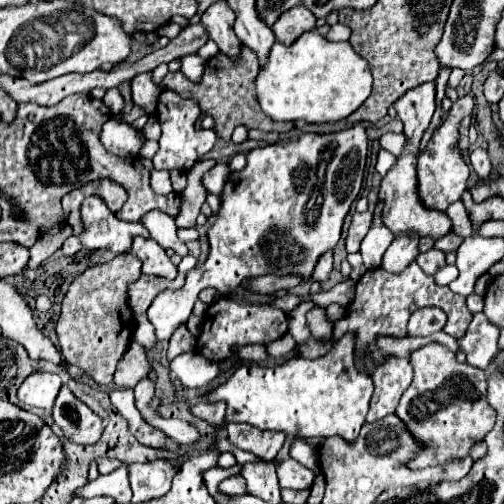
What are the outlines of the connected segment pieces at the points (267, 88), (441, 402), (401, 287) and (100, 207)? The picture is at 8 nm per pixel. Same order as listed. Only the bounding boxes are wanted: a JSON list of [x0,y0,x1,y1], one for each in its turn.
[[254,30,372,122],[396,342,496,468],[334,262,472,362],[76,196,150,254]]

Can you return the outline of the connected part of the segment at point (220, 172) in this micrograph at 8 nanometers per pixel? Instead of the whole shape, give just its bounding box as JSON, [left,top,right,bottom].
[202,162,230,196]

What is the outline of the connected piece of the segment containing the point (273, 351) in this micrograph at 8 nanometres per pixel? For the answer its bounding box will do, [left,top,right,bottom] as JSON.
[268,334,296,358]

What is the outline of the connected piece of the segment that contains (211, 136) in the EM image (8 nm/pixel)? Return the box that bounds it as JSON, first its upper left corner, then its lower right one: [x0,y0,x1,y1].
[154,90,216,170]

